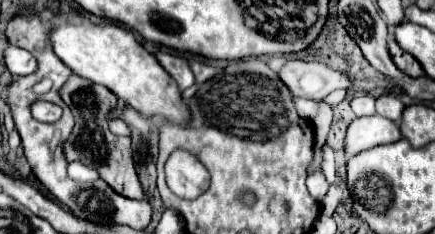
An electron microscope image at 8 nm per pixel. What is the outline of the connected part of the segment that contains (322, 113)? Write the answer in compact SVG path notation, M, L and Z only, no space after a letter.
M320 101L319 103L319 111L316 118L312 120L313 129L315 132L315 160L309 165L307 169L307 173L312 172L313 166L319 170L322 166L323 162L323 146L326 143L327 136L330 130L330 126L333 120L333 111L331 106L329 106L324 101Z

